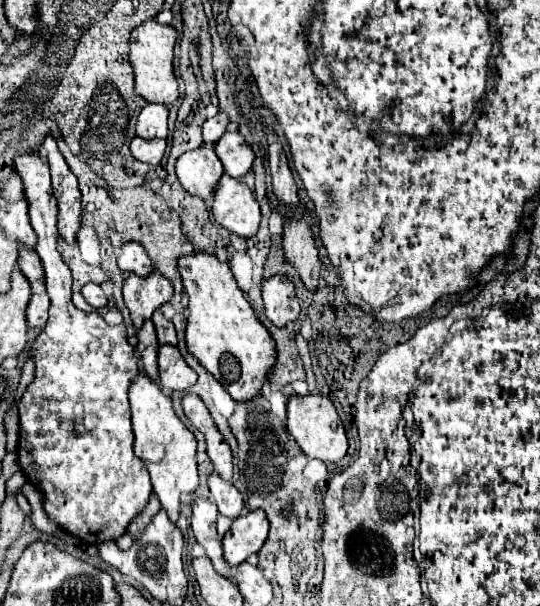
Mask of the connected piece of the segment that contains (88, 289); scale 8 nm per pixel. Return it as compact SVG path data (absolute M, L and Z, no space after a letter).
M86 284L84 288L82 288L82 296L86 298L86 302L88 304L92 304L94 308L102 308L102 306L106 306L108 304L108 300L106 300L106 296L104 296L104 292L102 292L102 288L98 286L98 284Z

